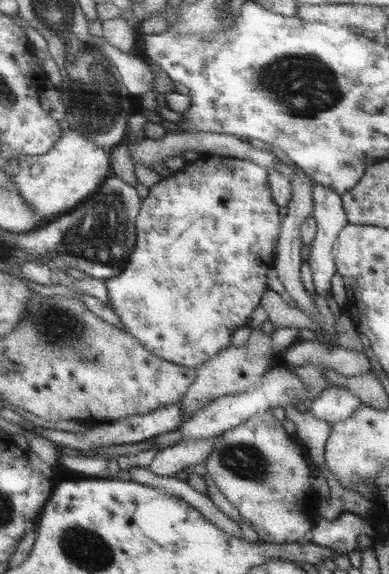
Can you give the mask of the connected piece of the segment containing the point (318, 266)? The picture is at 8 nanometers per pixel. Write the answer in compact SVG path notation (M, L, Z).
M315 183L312 188L312 198L315 206L313 218L315 218L317 222L317 233L310 246L311 254L309 255L308 264L311 266L311 272L313 272L315 292L319 293L327 301L328 295L332 294L331 279L336 273L334 248L336 241L339 240L339 232L341 232L349 222L347 214L343 209L342 196L337 194L332 188L326 187L321 183Z

